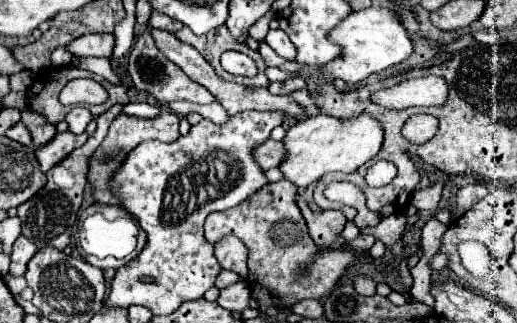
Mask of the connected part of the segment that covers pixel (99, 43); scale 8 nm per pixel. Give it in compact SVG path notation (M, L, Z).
M88 34L72 40L64 46L72 56L88 58L88 56L104 56L108 58L114 48L114 36L112 34Z

